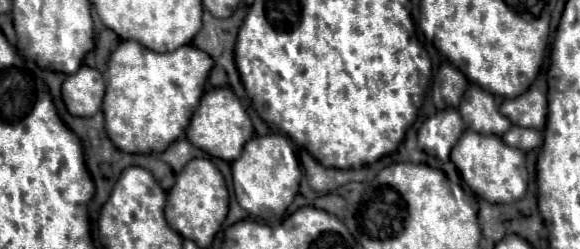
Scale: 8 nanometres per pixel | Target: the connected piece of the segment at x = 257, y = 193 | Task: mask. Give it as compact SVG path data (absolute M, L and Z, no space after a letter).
M281 134L251 138L243 148L243 156L231 164L231 170L233 170L235 196L241 208L271 224L283 218L285 210L293 202L295 194L299 192L299 180L301 180L299 160L289 140Z

